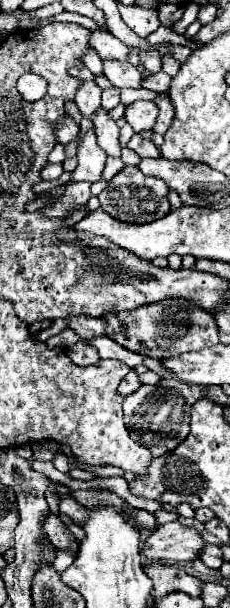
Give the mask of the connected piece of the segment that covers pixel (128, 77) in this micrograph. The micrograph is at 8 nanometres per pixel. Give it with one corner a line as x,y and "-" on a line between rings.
103,61
105,65
105,77
115,85
115,87
133,87
141,89
143,77
137,67
131,63
121,63
121,61

